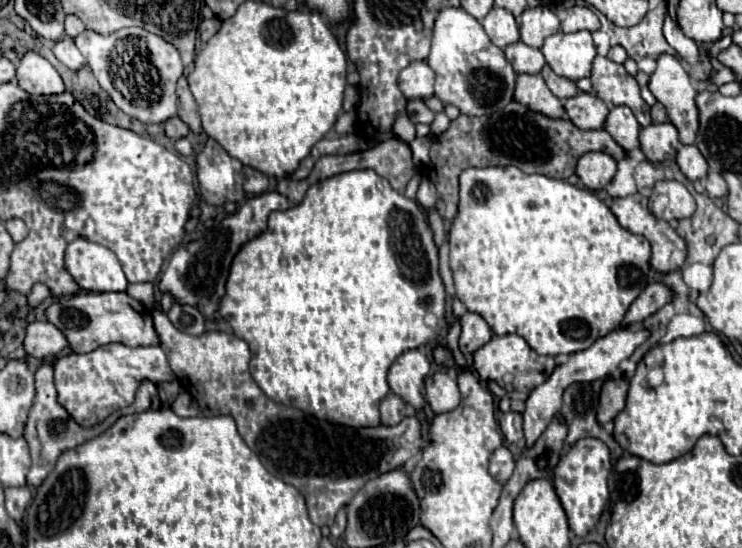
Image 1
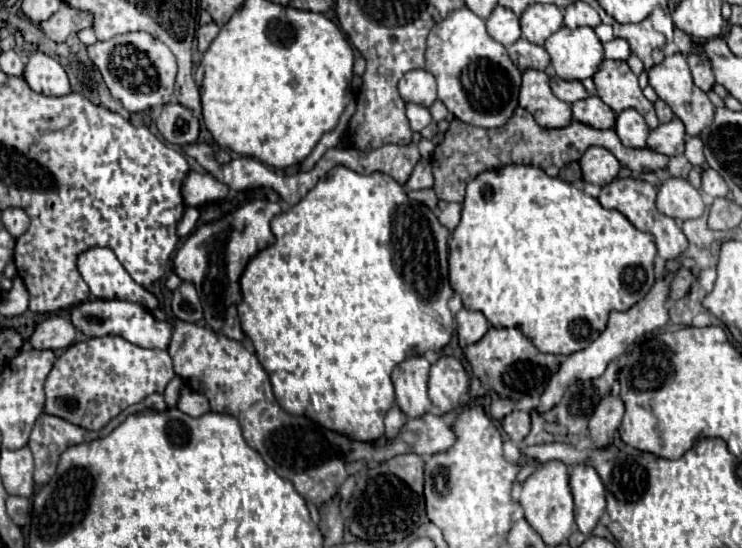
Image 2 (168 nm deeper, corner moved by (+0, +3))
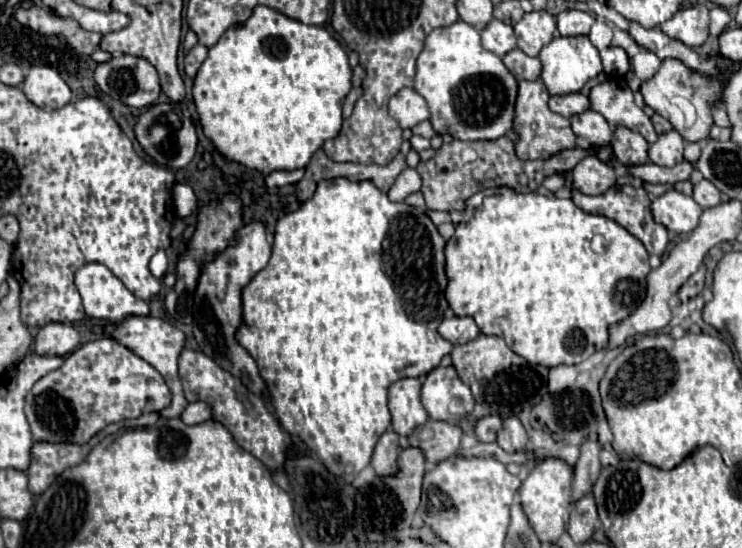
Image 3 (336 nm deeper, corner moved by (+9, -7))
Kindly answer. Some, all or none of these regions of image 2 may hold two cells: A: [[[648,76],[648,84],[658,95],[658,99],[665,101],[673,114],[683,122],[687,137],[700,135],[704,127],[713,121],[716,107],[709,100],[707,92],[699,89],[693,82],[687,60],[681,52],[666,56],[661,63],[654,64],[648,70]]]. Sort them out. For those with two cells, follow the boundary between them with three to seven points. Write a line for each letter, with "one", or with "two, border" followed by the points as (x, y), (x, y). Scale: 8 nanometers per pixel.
A: one

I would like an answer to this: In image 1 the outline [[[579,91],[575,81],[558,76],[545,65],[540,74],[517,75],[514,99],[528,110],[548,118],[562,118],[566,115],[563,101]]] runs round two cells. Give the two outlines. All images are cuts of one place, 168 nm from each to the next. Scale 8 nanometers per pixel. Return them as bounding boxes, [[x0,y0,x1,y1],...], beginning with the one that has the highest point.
[[540,65,580,101],[514,74,566,118]]

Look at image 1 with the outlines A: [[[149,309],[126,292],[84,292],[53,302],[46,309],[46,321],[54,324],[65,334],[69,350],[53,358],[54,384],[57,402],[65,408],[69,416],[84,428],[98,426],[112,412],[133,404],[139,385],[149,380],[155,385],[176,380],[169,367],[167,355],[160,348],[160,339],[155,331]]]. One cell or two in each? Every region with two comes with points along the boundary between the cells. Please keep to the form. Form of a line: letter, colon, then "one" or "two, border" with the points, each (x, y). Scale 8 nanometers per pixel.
A: two, border (159, 345), (129, 346), (113, 341), (85, 353), (76, 353), (69, 350)

